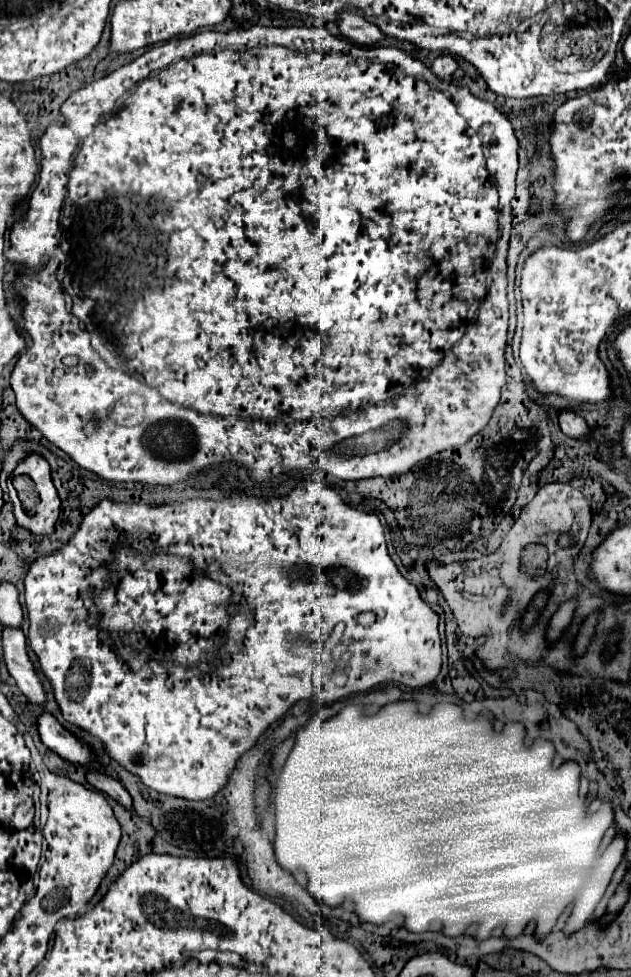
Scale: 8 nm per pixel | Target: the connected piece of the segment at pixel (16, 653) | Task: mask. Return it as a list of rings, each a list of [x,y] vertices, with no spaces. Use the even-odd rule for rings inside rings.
[[[3,627],[3,661],[9,675],[17,681],[17,687],[33,703],[45,703],[45,691],[39,675],[27,655],[27,641],[19,627]]]

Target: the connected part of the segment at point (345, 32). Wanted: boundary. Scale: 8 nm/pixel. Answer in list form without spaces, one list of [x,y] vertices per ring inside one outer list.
[[[343,11],[339,13],[339,19],[337,19],[337,27],[339,27],[339,33],[347,39],[351,39],[353,43],[357,45],[375,45],[379,43],[381,39],[385,39],[385,35],[379,31],[379,27],[375,27],[373,23],[365,21],[361,15],[357,13],[349,13],[349,11]]]

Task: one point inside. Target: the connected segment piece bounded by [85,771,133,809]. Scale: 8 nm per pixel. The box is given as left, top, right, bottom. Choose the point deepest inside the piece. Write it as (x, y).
(102, 782)

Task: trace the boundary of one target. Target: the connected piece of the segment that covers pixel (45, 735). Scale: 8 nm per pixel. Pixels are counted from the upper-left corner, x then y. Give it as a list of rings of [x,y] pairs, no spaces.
[[[41,713],[37,717],[37,731],[45,747],[61,755],[63,759],[77,763],[77,765],[87,765],[93,761],[93,755],[87,745],[83,745],[75,735],[71,735],[67,729],[61,727],[61,723],[49,713]]]

